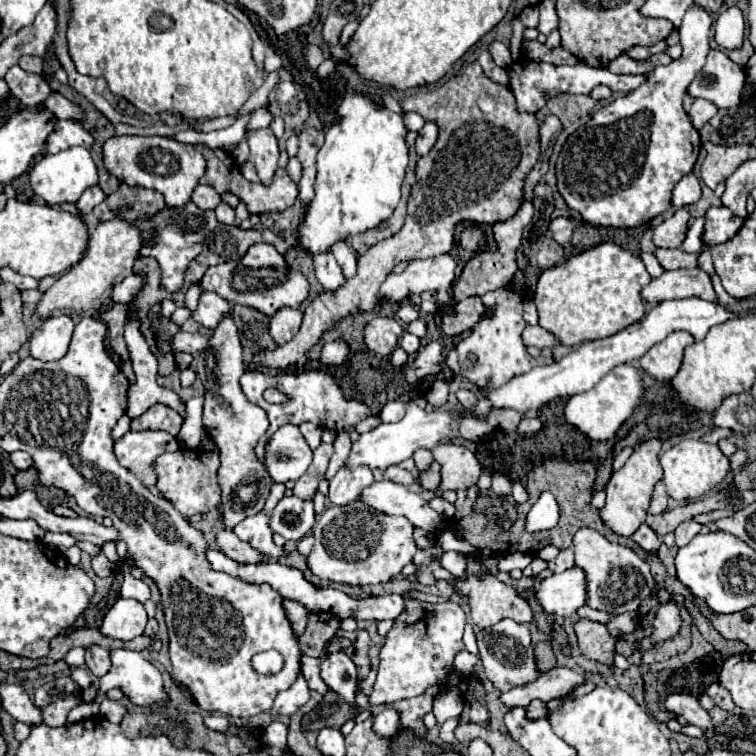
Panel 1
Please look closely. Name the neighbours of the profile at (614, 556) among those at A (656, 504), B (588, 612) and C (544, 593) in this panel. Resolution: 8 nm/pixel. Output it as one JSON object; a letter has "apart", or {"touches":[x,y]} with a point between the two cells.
{"A":"apart","B":{"touches":[601,609]},"C":{"touches":[586,580]}}

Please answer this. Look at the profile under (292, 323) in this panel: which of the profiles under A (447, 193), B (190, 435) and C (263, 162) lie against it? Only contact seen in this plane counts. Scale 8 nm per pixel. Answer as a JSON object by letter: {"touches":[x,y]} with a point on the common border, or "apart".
{"A":{"touches":[296,333]},"B":"apart","C":"apart"}

